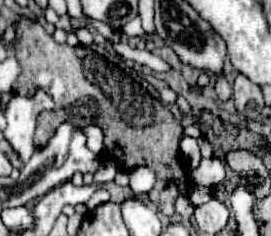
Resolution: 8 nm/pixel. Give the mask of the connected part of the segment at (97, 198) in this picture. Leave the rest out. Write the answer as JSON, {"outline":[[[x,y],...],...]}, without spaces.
{"outline":[[[99,188],[96,192],[92,195],[90,200],[86,203],[88,211],[93,210],[96,206],[104,202],[108,202],[110,200],[109,193],[107,190],[103,188]]]}

